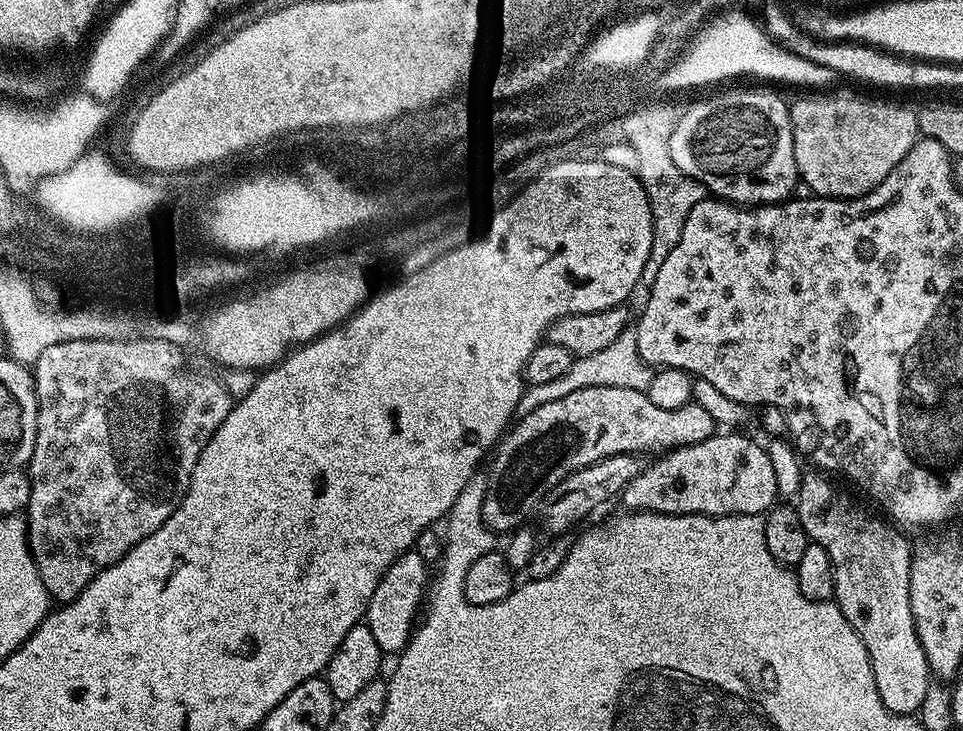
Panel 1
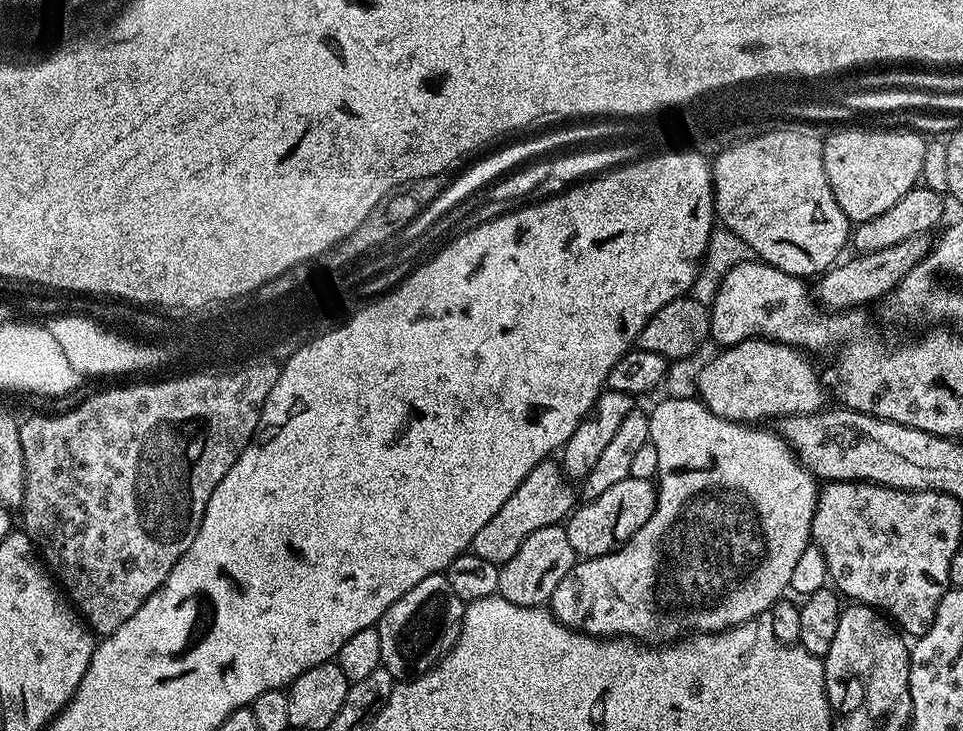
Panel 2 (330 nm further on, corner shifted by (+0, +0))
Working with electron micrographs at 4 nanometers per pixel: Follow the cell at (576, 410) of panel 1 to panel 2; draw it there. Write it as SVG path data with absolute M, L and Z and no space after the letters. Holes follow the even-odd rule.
M555 459L543 460L530 474L526 474L524 481L502 502L502 510L474 534L474 542L470 551L478 558L486 558L486 562L502 565L514 554L518 554L518 546L534 534L534 530L542 530L551 524L560 524L573 511L572 488L573 485L566 479L559 463Z

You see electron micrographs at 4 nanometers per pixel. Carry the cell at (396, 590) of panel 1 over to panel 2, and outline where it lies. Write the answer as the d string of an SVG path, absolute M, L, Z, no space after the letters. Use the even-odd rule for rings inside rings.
M444 574L422 578L375 625L376 633L382 638L382 667L400 682L425 676L458 642L465 619L466 603L455 594Z

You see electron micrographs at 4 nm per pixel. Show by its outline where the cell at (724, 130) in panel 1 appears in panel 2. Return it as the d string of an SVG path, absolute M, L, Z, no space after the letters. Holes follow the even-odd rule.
M808 132L760 134L735 143L728 149L725 161L717 163L711 172L710 191L715 215L719 223L742 238L763 263L791 276L819 277L841 259L840 251L850 240L850 221L842 206L838 206L826 178L821 137Z

